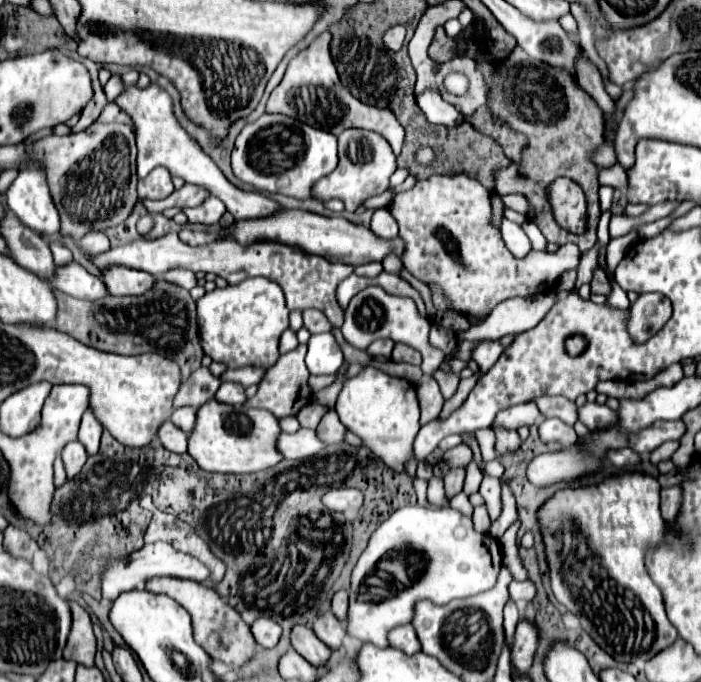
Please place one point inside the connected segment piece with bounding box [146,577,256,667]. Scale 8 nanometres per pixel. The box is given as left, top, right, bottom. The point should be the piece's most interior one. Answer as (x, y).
(218, 629)

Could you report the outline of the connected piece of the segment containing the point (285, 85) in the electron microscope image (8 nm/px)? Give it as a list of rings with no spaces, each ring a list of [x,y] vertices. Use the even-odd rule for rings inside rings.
[[[324,31],[288,63],[282,83],[272,91],[266,103],[266,113],[280,113],[286,117],[294,117],[306,125],[328,131],[332,135],[340,135],[344,129],[350,127],[370,129],[380,133],[398,155],[404,141],[402,125],[396,121],[390,109],[378,109],[374,105],[366,105],[358,101],[346,87],[342,87],[328,47],[330,47],[330,33]],[[296,99],[300,99],[302,105],[296,105]]]

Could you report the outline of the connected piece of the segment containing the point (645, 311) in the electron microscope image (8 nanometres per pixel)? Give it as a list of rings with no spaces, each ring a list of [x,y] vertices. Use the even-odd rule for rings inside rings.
[[[642,293],[636,303],[630,305],[628,333],[634,341],[646,341],[658,333],[672,317],[672,303],[662,293]]]

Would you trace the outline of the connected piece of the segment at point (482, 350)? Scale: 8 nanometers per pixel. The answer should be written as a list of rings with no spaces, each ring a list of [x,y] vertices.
[[[482,343],[482,345],[478,345],[476,349],[474,349],[474,355],[472,355],[472,359],[480,365],[480,373],[476,373],[476,379],[482,375],[482,373],[486,373],[486,369],[490,369],[496,361],[498,361],[498,357],[500,357],[500,353],[504,351],[504,347],[500,345],[500,343]]]

